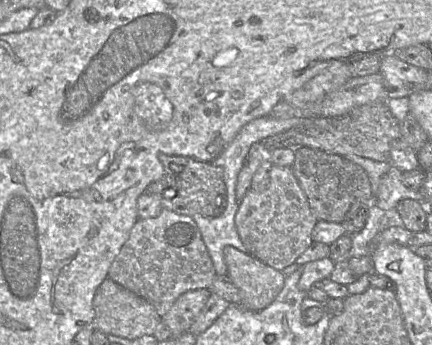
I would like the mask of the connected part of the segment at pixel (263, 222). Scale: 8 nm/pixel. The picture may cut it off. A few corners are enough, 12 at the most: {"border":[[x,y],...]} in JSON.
{"border":[[275,164],[235,214],[247,253],[280,271],[317,221],[292,167]]}

